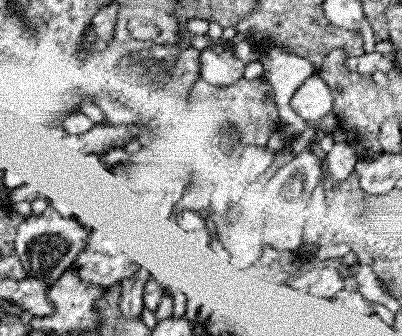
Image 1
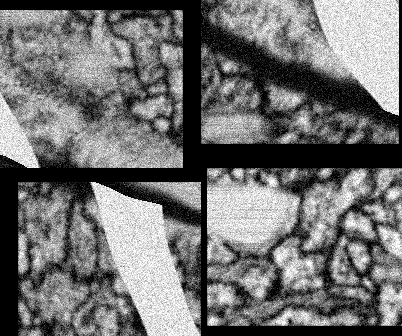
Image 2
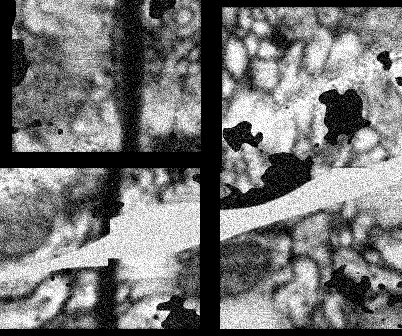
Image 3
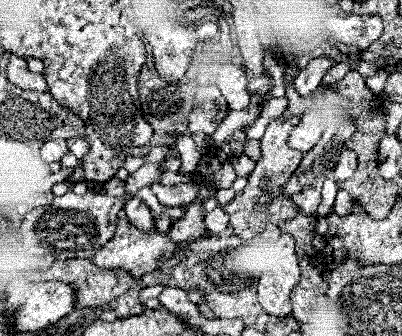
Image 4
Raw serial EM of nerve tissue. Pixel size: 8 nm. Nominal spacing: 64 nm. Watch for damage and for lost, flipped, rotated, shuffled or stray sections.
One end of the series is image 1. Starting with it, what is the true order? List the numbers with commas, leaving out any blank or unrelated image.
1, 2, 4, 3

